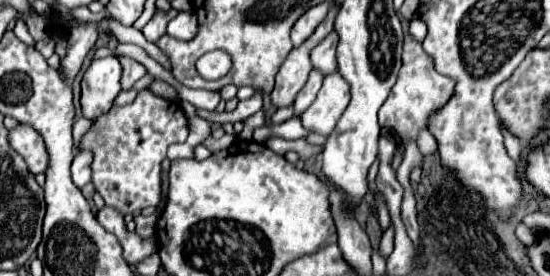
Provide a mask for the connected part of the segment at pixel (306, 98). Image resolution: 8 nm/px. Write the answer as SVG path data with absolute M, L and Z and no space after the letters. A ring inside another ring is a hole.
M311 70L305 88L297 94L297 98L295 98L295 102L293 102L293 110L295 110L295 116L297 116L297 118L313 104L315 96L317 96L317 92L319 92L319 88L321 88L321 82L323 82L323 76L321 76L317 70Z

